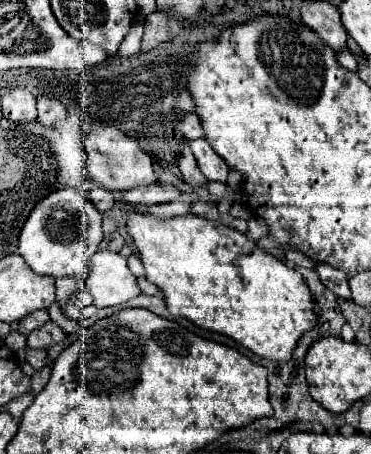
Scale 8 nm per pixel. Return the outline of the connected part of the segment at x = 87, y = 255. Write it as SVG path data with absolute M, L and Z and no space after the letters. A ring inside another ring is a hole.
M65 187L47 195L47 199L37 203L35 211L31 211L21 231L17 253L37 275L47 275L53 279L59 277L75 277L79 281L87 279L87 267L93 255L93 241L89 237L85 203L87 199L77 189Z

